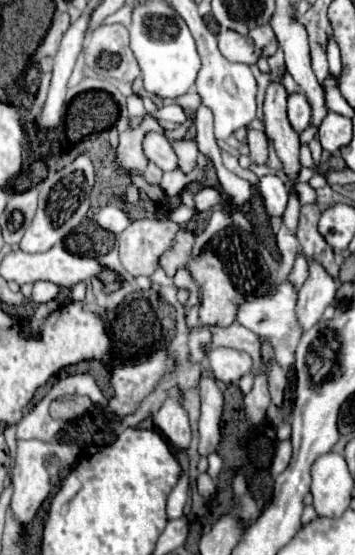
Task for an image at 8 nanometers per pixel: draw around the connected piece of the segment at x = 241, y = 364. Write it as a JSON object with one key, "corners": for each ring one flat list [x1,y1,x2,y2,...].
{"corners":[[216,347,206,357,208,369,216,381,226,385,236,383,244,373,252,369,252,357,244,351,236,351,230,347]]}

